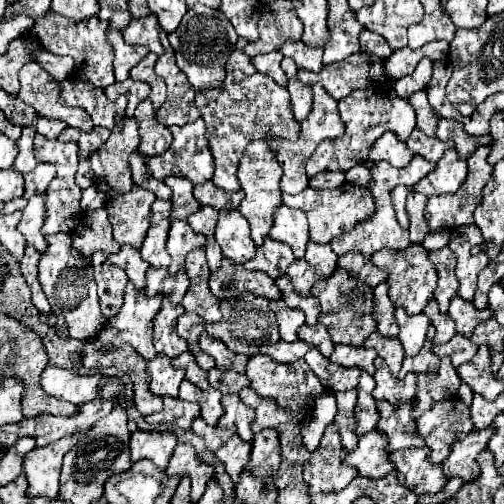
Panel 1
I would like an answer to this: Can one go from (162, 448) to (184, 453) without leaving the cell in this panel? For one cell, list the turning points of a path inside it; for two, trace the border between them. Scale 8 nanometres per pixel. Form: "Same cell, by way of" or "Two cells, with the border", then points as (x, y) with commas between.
Two cells, with the border (165, 471), (165, 469), (168, 467), (170, 458), (172, 457), (174, 448), (179, 443)

